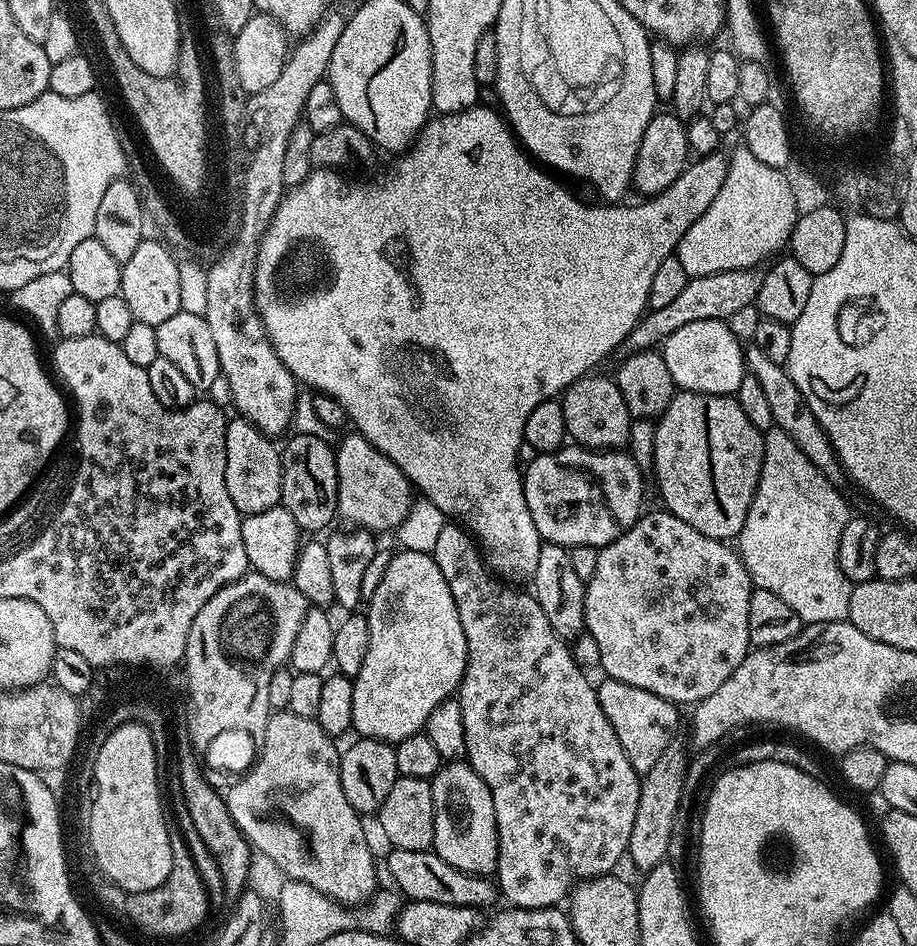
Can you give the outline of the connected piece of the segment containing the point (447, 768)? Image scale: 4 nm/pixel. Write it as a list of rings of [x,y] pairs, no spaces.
[[[448,762],[431,779],[434,832],[431,847],[450,866],[466,874],[491,877],[498,862],[498,830],[490,786],[467,762]]]

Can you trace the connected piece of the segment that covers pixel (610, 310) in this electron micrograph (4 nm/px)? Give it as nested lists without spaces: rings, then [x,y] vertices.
[[[473,106],[461,112],[445,112],[433,115],[428,123],[424,125],[424,129],[413,140],[412,147],[397,159],[400,161],[381,180],[376,180],[373,184],[347,184],[340,177],[343,175],[339,171],[314,170],[306,178],[306,182],[302,182],[297,188],[287,189],[286,194],[280,200],[280,205],[270,222],[270,226],[264,232],[260,249],[256,255],[256,277],[254,278],[256,310],[260,313],[260,320],[264,324],[266,334],[270,338],[278,358],[282,358],[286,370],[290,370],[290,374],[297,382],[313,393],[329,396],[337,400],[342,405],[342,410],[346,410],[351,427],[359,432],[360,435],[366,437],[378,451],[386,454],[386,458],[390,458],[390,462],[394,462],[394,466],[398,466],[398,470],[402,470],[402,474],[406,474],[406,478],[411,482],[413,489],[423,499],[434,502],[434,506],[438,506],[438,510],[442,510],[445,518],[467,528],[472,533],[473,537],[478,541],[483,555],[486,557],[488,567],[497,576],[508,582],[530,582],[534,578],[534,570],[538,566],[538,550],[542,541],[538,534],[538,526],[534,526],[534,518],[530,518],[530,510],[526,506],[524,478],[521,465],[518,463],[518,446],[524,440],[526,418],[530,418],[530,413],[534,410],[534,406],[538,406],[543,400],[559,397],[564,389],[570,387],[575,380],[580,380],[593,370],[599,369],[596,367],[615,348],[619,349],[623,345],[626,334],[630,334],[630,330],[634,330],[634,326],[640,321],[641,316],[644,315],[648,308],[650,285],[654,278],[654,273],[658,270],[658,265],[662,263],[662,258],[673,255],[676,247],[680,245],[680,239],[686,234],[686,230],[690,230],[690,226],[694,222],[698,222],[698,218],[702,218],[702,214],[706,214],[706,210],[710,210],[710,202],[714,202],[714,198],[718,198],[718,190],[722,190],[722,182],[726,182],[729,161],[725,157],[723,160],[722,157],[716,156],[720,154],[709,154],[703,158],[693,159],[688,167],[684,169],[684,173],[678,178],[674,178],[674,182],[670,182],[670,186],[666,186],[666,190],[662,190],[657,196],[641,199],[639,201],[641,204],[599,202],[593,206],[583,205],[582,202],[578,202],[578,199],[571,195],[564,184],[562,186],[558,181],[551,180],[547,176],[549,173],[543,167],[533,163],[529,153],[518,143],[511,127],[506,123],[505,117],[495,107],[493,107],[494,109],[480,107]]]

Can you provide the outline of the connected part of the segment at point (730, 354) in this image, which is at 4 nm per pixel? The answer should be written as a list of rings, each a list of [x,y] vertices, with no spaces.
[[[703,320],[689,322],[664,339],[662,355],[670,378],[682,392],[735,396],[742,378],[746,375],[744,366],[745,345],[740,344],[733,325],[726,320]]]

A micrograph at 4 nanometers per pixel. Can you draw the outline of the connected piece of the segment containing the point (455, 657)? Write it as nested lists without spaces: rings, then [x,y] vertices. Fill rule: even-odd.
[[[397,551],[390,566],[386,566],[386,574],[382,574],[382,582],[378,582],[378,590],[374,590],[367,604],[370,651],[366,653],[366,662],[362,662],[362,670],[358,670],[352,680],[352,728],[360,738],[395,742],[423,732],[434,708],[459,689],[468,657],[466,634],[462,634],[462,621],[458,619],[458,606],[454,606],[454,594],[450,594],[450,586],[446,586],[446,578],[442,578],[442,570],[438,570],[438,562],[430,552]]]

